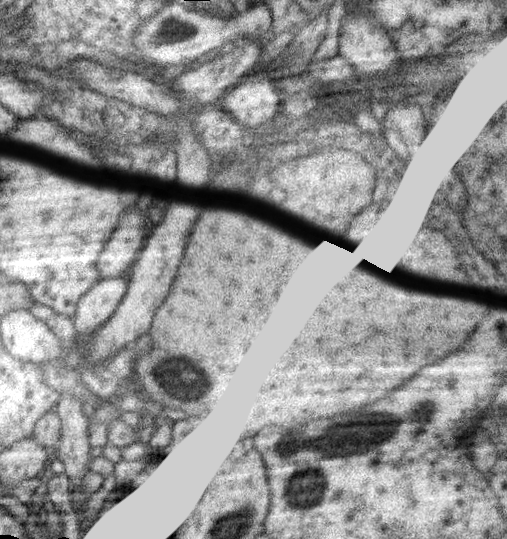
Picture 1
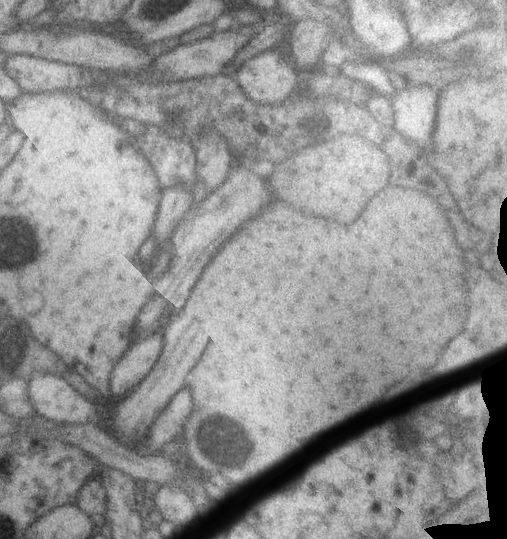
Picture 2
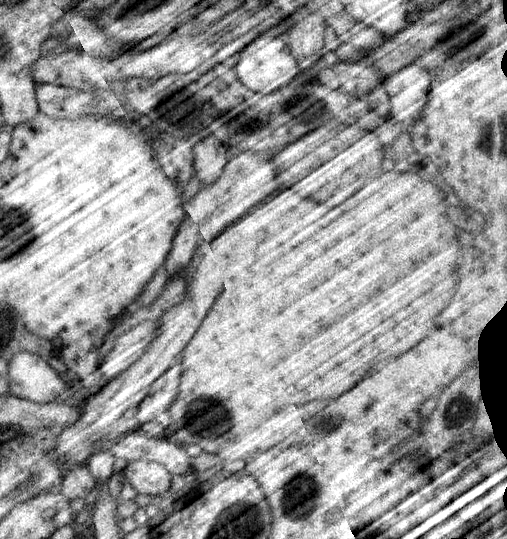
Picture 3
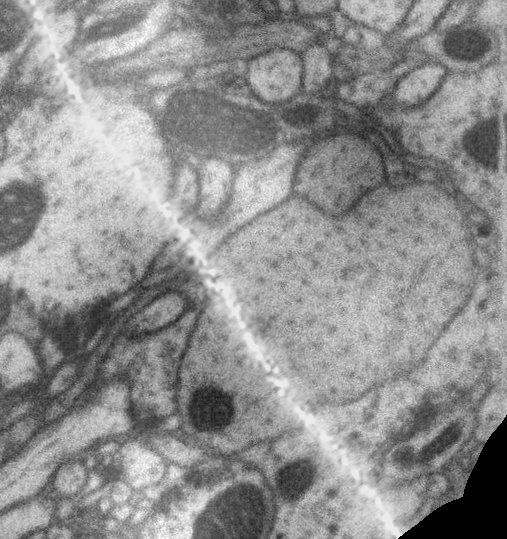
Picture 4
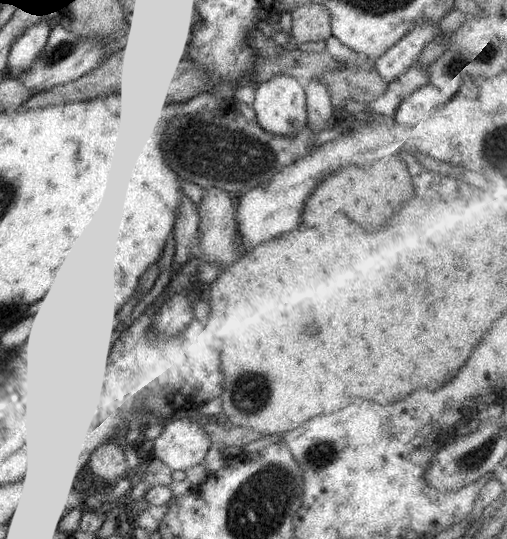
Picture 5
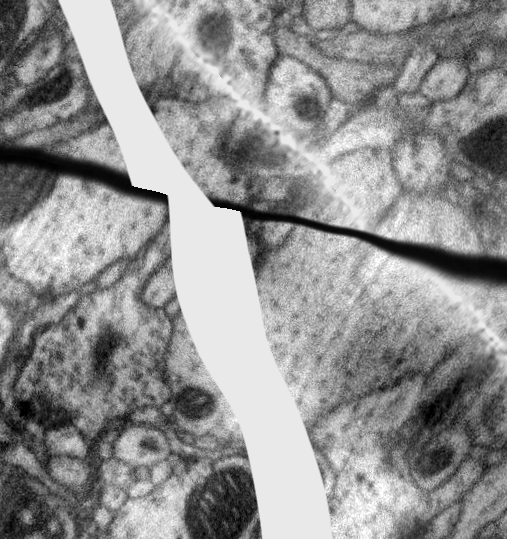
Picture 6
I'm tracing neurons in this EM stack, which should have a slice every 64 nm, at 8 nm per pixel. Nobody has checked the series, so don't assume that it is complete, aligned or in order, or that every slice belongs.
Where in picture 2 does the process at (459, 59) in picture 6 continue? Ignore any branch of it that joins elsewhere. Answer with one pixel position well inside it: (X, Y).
(415, 110)

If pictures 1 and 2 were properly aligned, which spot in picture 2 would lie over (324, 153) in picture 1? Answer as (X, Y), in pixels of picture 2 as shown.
(339, 135)

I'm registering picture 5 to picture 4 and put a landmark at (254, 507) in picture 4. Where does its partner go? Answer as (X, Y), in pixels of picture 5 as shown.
(279, 487)

